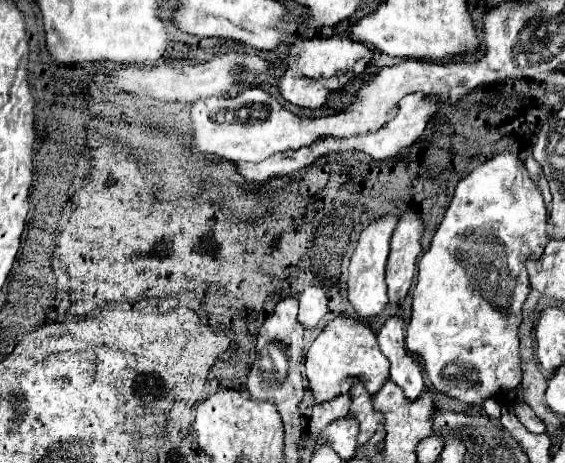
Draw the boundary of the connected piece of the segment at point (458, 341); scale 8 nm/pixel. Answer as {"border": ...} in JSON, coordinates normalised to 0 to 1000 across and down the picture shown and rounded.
{"border":[[[904,326],[848,352],[812,391],[763,533],[742,559],[731,676],[717,724],[720,754],[749,780],[749,801],[770,844],[830,875],[851,875],[865,853],[890,853],[919,836],[922,780],[915,706],[926,689],[922,659],[936,633],[929,559],[954,555],[968,521],[968,451],[958,408],[936,382],[929,352]]]}

